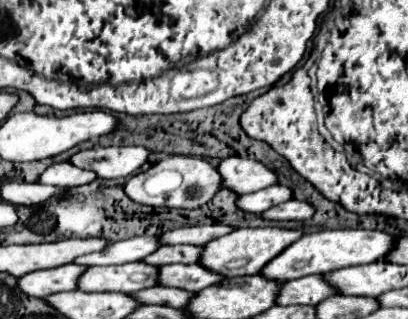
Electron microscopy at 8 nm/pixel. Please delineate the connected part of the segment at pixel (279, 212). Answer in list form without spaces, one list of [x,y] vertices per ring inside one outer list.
[[[290,199],[282,205],[276,205],[264,213],[260,213],[260,217],[266,221],[304,221],[304,219],[310,219],[312,213],[314,213],[312,205]]]

